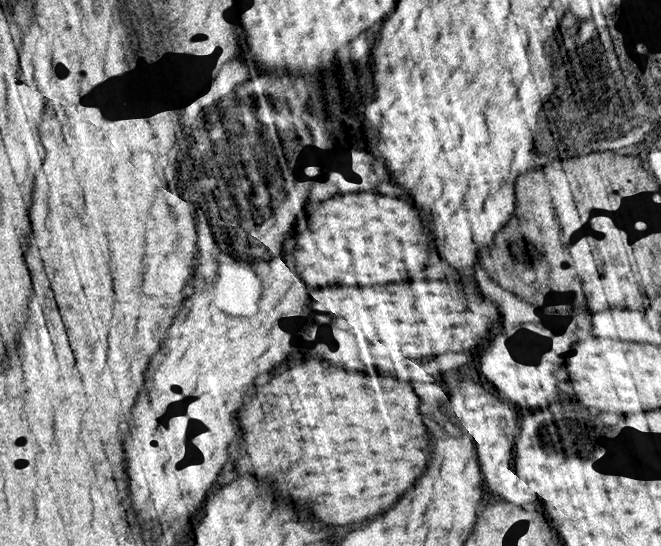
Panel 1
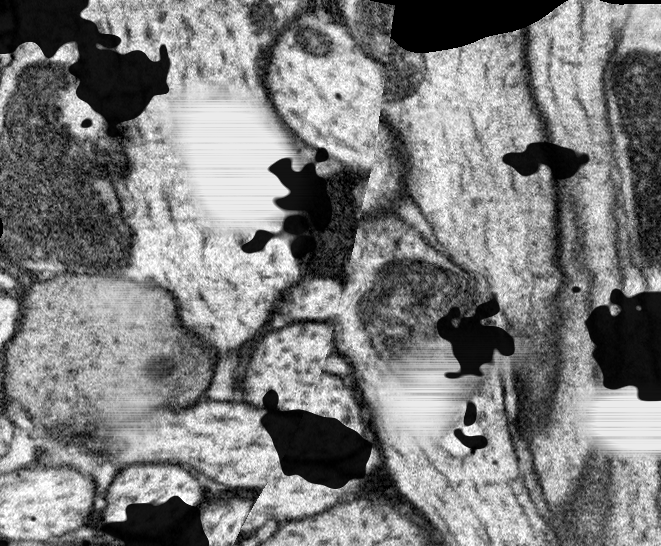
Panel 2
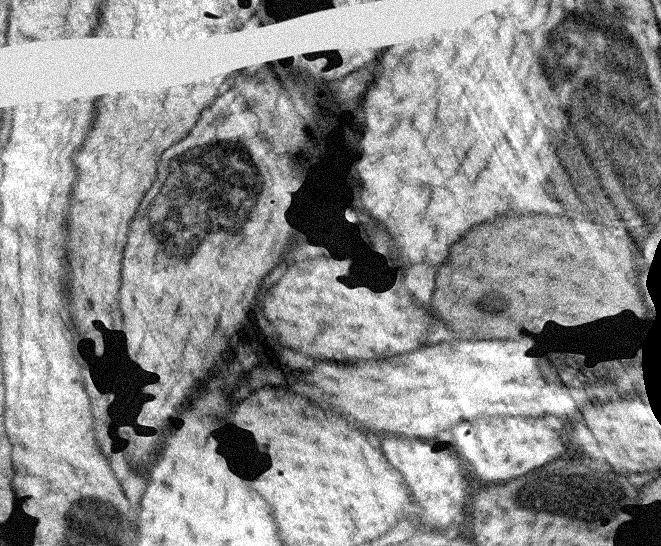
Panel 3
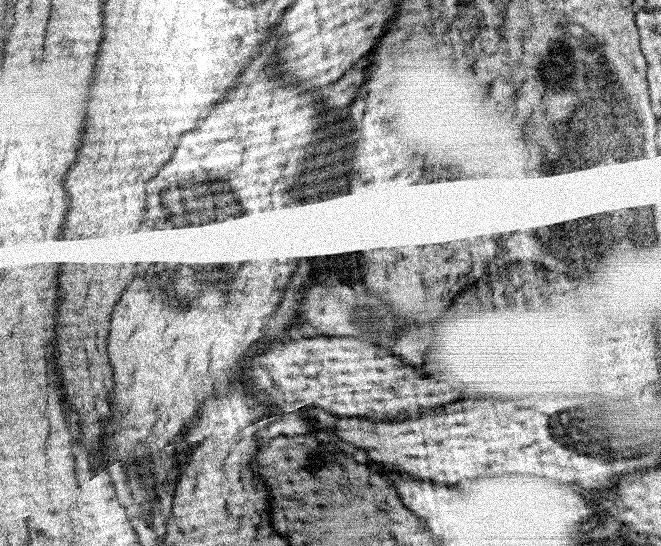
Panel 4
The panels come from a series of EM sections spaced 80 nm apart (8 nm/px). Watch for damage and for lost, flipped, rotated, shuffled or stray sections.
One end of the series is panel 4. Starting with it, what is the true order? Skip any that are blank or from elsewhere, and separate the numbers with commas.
4, 3, 2, 1

